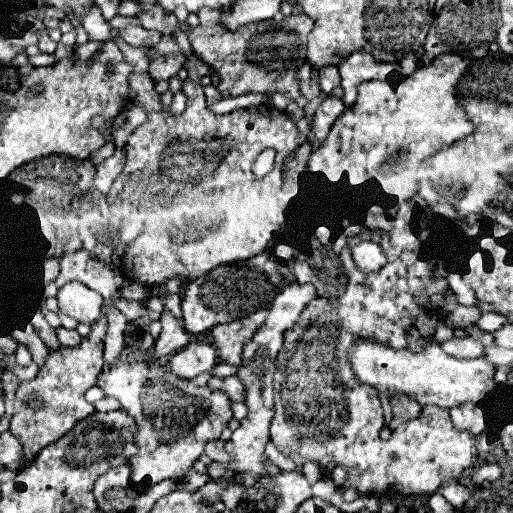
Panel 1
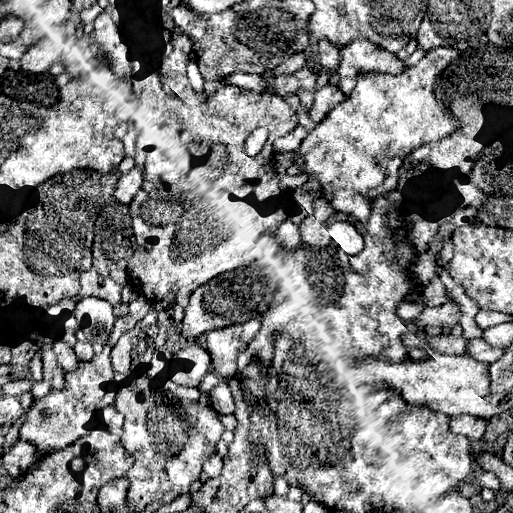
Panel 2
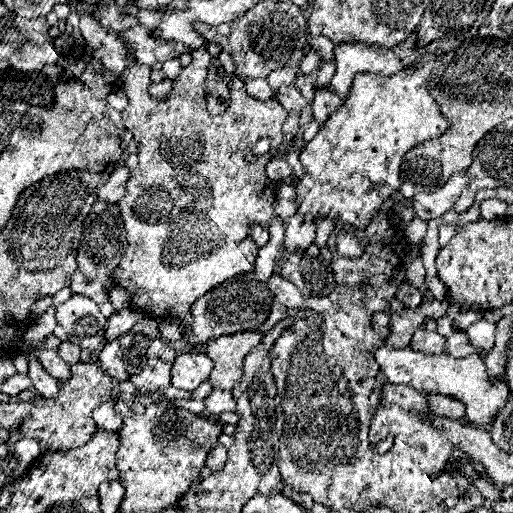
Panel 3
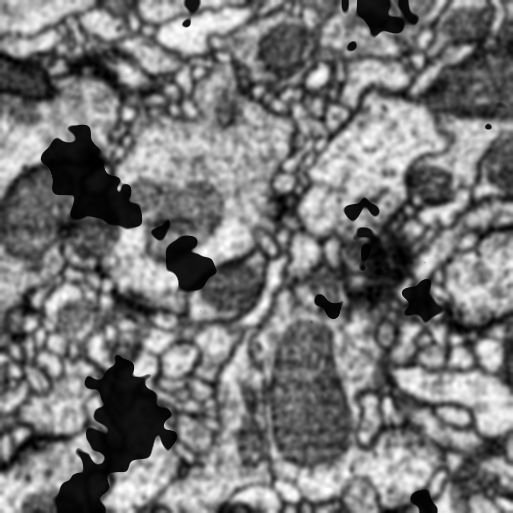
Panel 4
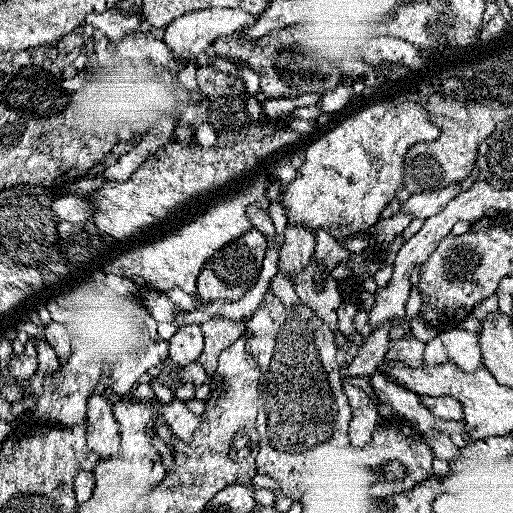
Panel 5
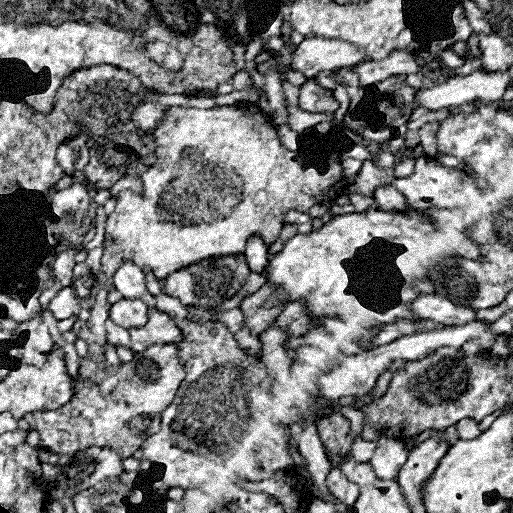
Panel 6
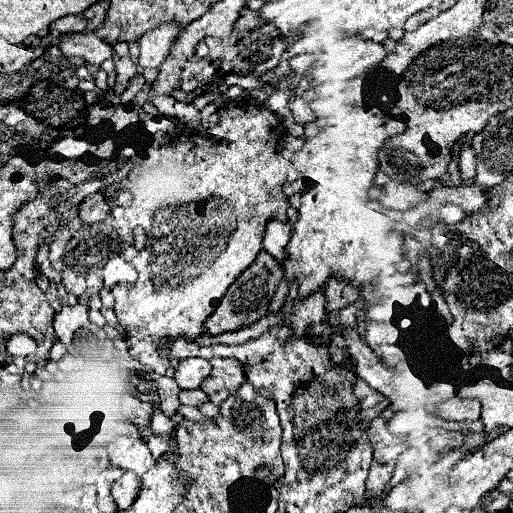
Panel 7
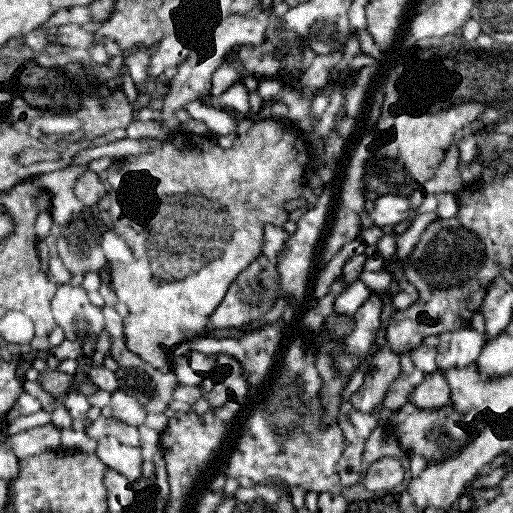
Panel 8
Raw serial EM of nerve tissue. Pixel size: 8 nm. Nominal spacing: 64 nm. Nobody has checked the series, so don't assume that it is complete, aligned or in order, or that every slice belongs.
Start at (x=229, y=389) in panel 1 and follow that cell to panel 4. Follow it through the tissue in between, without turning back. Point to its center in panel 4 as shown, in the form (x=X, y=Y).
(x=199, y=391)

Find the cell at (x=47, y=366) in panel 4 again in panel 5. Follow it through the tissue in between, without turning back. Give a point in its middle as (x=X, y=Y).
(x=59, y=340)

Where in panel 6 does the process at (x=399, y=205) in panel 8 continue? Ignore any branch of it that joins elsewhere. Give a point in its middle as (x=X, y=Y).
(x=433, y=308)

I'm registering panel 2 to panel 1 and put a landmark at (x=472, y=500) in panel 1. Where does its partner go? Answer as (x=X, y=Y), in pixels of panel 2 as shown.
(x=468, y=508)

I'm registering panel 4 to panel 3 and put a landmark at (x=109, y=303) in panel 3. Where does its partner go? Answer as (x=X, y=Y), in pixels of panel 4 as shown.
(x=99, y=291)

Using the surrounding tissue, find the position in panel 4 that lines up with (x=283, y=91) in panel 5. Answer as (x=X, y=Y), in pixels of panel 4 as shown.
(x=266, y=76)

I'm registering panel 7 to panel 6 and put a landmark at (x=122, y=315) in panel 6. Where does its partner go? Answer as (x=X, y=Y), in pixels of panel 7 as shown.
(x=188, y=381)

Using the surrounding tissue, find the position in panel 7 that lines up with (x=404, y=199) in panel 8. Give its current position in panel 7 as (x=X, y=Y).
(x=408, y=188)

